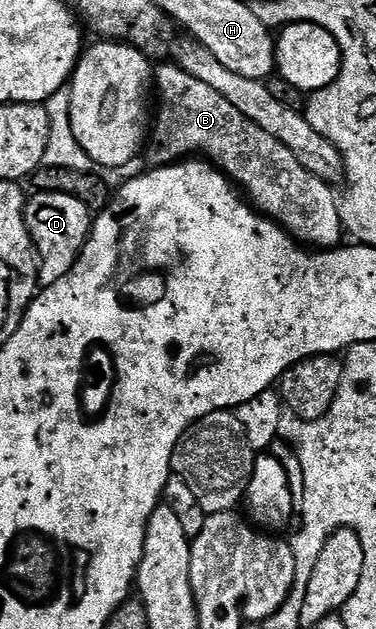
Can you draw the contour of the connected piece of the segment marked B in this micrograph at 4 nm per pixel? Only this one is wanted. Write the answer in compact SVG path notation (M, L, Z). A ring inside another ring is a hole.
M176 63L159 65L162 66L159 69L157 66L152 73L156 89L158 85L158 118L155 121L153 118L148 144L144 149L144 157L146 153L151 166L173 165L175 161L184 161L191 155L197 155L225 173L257 212L282 226L295 241L318 251L343 244L344 226L338 210L340 201L337 196L334 198L334 193L330 190L333 188L327 182L304 168L300 159L296 159L296 155L292 155L292 151L288 151L288 147L284 147L280 139L268 135L264 127L256 127L252 119L240 115L240 111L236 111L236 107L232 107L232 103L228 103L228 99L224 99L220 91L212 91L208 83L200 83L200 79L188 75L188 71L184 71Z

